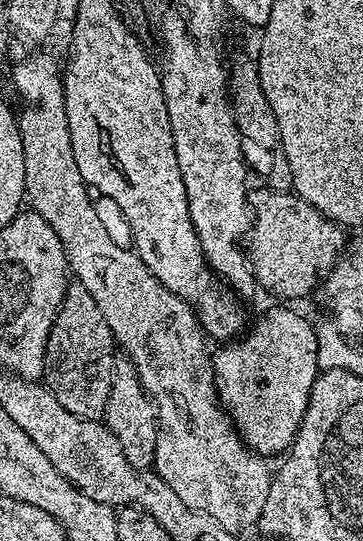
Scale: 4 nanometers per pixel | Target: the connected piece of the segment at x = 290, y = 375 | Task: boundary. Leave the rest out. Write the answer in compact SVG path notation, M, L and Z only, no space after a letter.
M276 307L280 308L257 318L256 325L247 329L248 337L246 332L243 338L225 343L212 356L221 405L230 413L245 444L265 458L272 458L275 452L287 453L291 448L318 375L317 329L292 309L295 307Z

